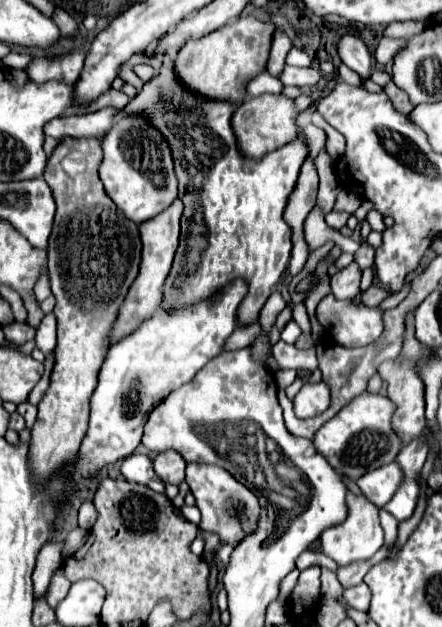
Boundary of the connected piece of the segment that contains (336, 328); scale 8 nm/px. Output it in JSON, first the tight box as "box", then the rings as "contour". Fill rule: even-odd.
{"box":[318,294,384,348],"contour":[[[330,294],[318,304],[318,320],[332,334],[334,342],[346,348],[372,344],[384,328],[380,308],[334,300]]]}

